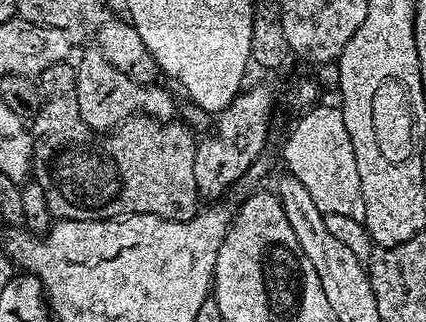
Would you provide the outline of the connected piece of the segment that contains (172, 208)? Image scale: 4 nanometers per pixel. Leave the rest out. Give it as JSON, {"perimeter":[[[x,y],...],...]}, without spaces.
{"perimeter":[[[44,72],[38,75],[37,85],[41,95],[38,110],[35,111],[29,122],[31,131],[31,169],[33,171],[33,181],[45,192],[45,204],[49,208],[52,219],[65,222],[100,222],[102,218],[122,218],[129,214],[152,214],[165,220],[193,220],[193,216],[201,209],[201,199],[197,188],[197,179],[193,177],[193,160],[195,159],[195,148],[197,145],[196,135],[192,127],[182,120],[164,120],[153,118],[150,114],[132,114],[129,118],[124,118],[114,130],[110,132],[96,132],[81,120],[79,109],[77,108],[77,92],[75,91],[75,75],[55,74],[59,72]]]}

